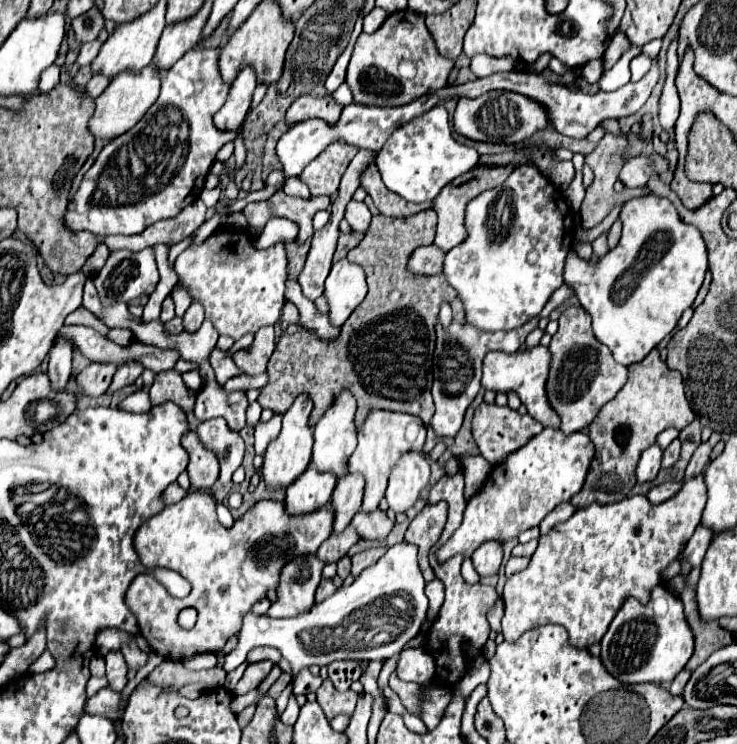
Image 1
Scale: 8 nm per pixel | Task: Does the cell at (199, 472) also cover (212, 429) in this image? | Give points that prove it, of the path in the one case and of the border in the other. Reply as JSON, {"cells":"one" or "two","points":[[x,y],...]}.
{"cells":"two","points":[[196,430],[200,441],[207,448],[210,448],[210,451],[213,451],[218,458],[220,466],[218,480]]}

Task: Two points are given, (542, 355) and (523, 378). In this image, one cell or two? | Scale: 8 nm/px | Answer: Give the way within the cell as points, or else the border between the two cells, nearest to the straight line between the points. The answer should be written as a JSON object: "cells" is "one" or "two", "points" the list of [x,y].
{"cells":"one","points":[[526,364]]}

